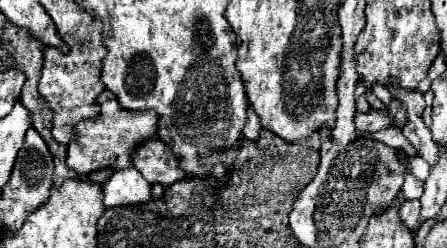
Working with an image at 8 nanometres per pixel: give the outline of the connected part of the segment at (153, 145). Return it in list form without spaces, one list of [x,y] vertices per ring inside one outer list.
[[[155,138],[141,142],[133,152],[131,160],[133,160],[133,166],[151,184],[161,184],[167,188],[173,182],[187,176],[179,166],[179,158],[173,158],[169,146],[163,146],[163,142]]]

